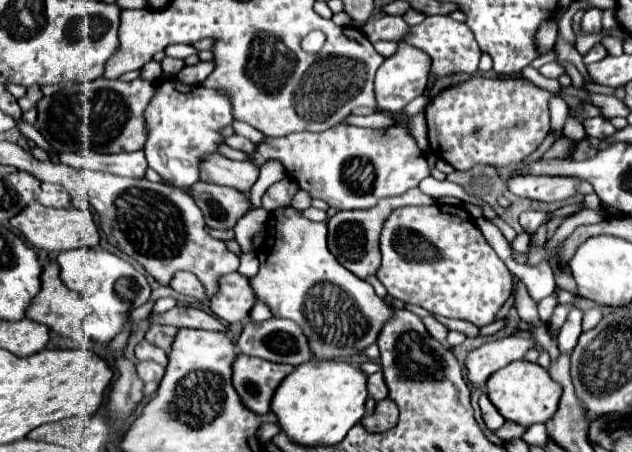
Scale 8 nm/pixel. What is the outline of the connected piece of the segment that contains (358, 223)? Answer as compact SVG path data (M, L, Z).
M414 188L414 190L404 192L402 196L384 198L370 210L338 212L336 216L332 216L328 220L328 248L330 248L330 252L336 256L336 260L346 270L356 274L358 278L366 280L368 276L374 276L376 270L380 268L380 262L382 262L382 252L380 252L380 232L382 232L382 226L384 226L386 218L392 214L392 210L396 210L400 206L410 206L410 204L412 206L432 206L432 204L436 204L436 200L432 196L426 196L418 188Z

